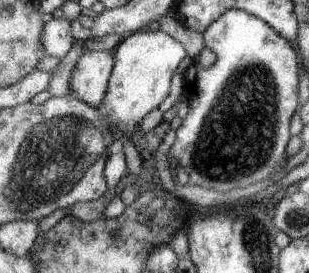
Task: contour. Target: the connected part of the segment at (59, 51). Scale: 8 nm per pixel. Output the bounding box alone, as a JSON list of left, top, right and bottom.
[42,18,76,60]

